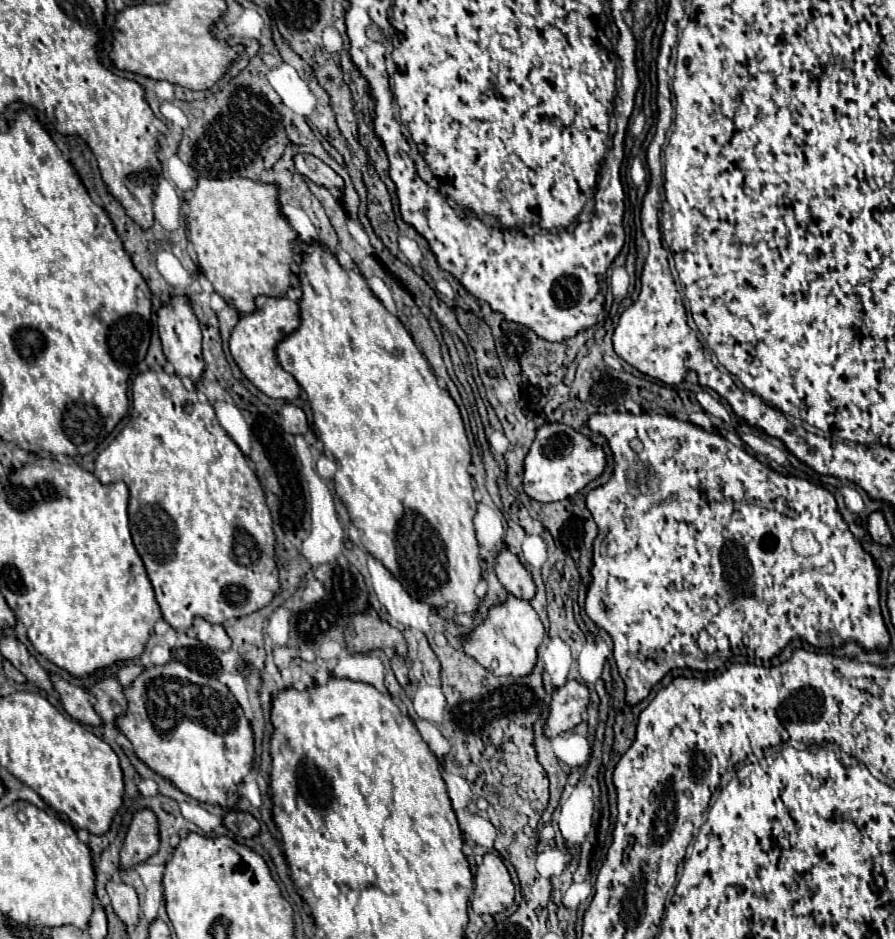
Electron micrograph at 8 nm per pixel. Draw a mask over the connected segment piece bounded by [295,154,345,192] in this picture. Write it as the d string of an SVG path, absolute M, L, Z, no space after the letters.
M297 154L295 156L295 168L303 176L307 176L311 182L325 186L327 190L333 190L333 188L339 190L339 192L345 190L343 178L335 170L331 170L325 162L321 162L319 158L315 158L311 154Z

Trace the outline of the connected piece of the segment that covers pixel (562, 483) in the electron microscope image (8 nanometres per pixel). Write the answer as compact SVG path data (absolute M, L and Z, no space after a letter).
M543 424L537 430L537 438L525 458L523 490L537 502L555 502L575 496L591 480L603 474L607 466L607 456L601 446L593 444L587 436L575 432L567 424Z

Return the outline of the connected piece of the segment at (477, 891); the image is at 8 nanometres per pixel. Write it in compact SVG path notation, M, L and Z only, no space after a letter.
M485 854L475 874L473 888L473 912L475 914L499 914L513 904L515 886L499 856Z

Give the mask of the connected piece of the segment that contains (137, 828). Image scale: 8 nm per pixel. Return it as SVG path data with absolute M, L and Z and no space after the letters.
M151 810L135 812L121 848L121 868L145 862L159 850L159 822Z

